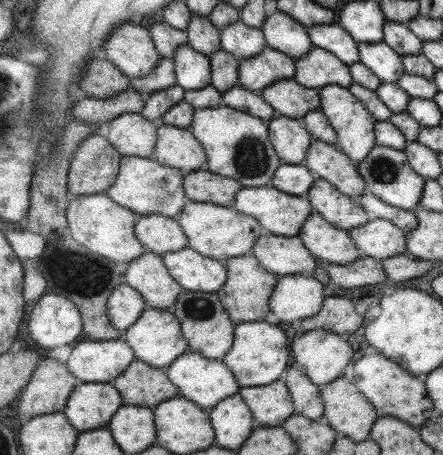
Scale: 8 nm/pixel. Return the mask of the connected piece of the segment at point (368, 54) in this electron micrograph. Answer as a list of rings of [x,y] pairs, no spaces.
[[[383,41],[357,43],[359,62],[364,64],[381,83],[396,83],[404,73],[401,56]]]

